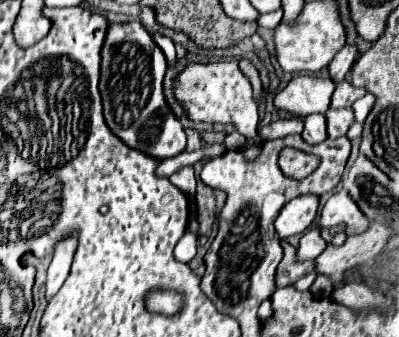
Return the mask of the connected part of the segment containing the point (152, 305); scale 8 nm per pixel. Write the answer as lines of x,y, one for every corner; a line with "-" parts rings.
152,289
148,295
146,295
146,307
148,311
152,313
162,313
162,315
168,315
172,317
174,313
180,313
182,311
182,295
176,293
176,291
166,291
166,289

